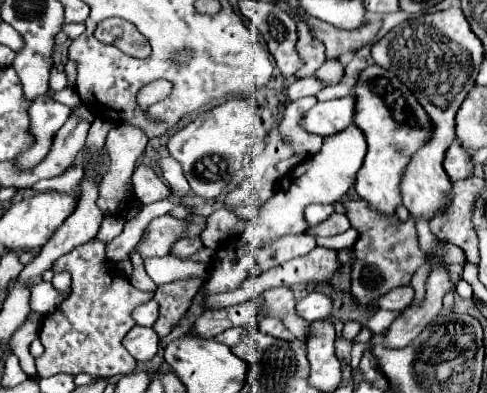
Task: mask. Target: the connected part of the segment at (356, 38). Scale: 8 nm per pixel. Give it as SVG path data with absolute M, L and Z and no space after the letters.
M308 17L308 23L312 23L312 31L316 31L316 39L324 43L326 59L338 59L344 51L356 51L368 45L370 41L376 39L376 33L380 29L380 21L366 23L356 31L340 31L328 23L320 23L314 17Z

